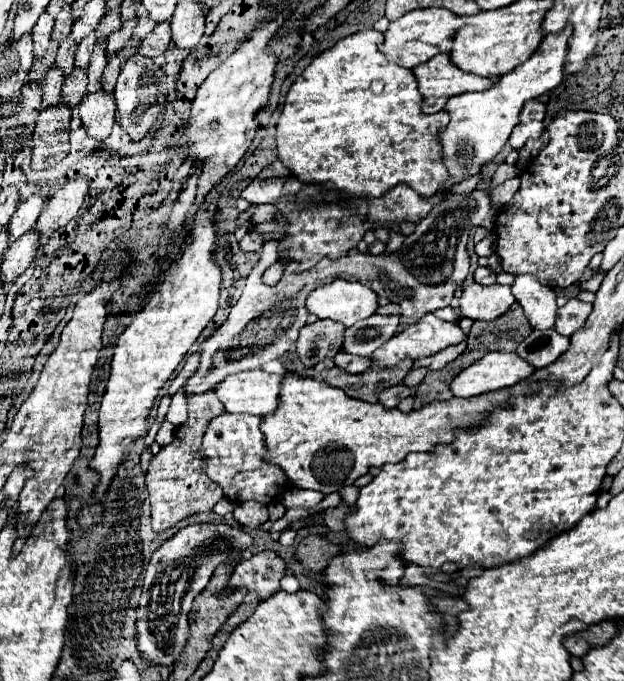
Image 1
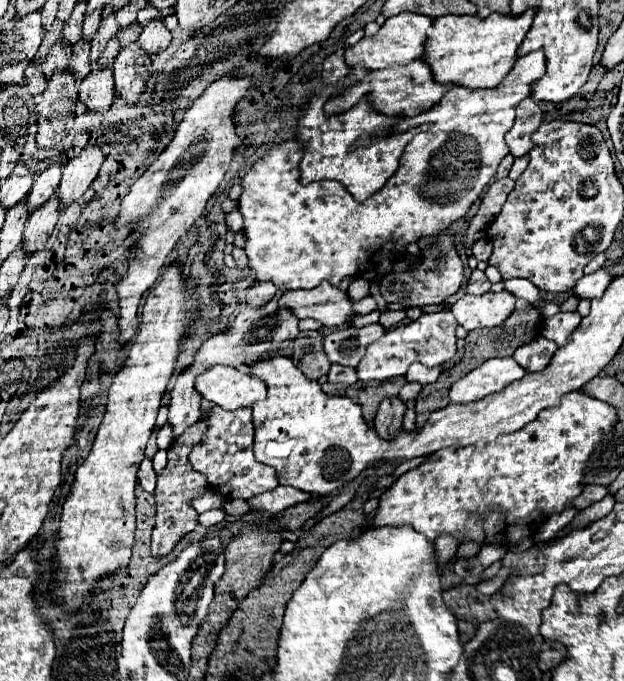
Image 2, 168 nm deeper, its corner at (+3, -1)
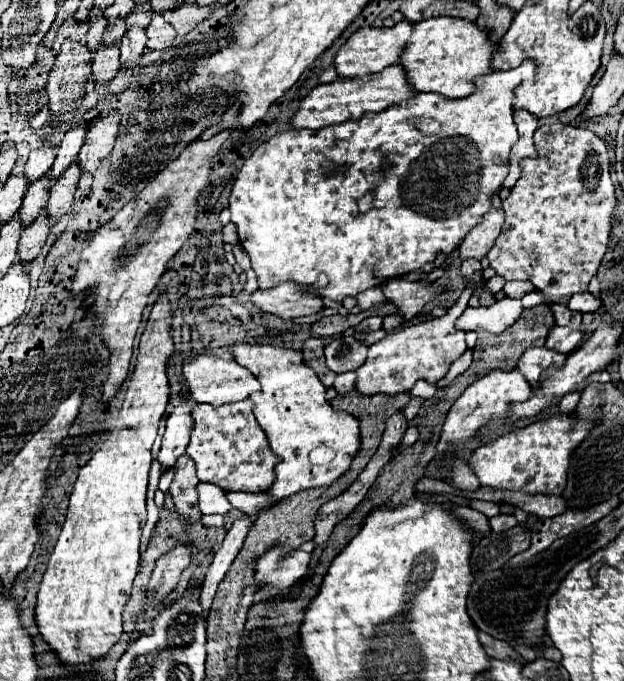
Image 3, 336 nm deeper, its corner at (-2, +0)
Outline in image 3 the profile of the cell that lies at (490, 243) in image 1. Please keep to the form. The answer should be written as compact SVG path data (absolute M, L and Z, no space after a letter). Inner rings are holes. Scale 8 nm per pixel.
M479 270L464 288L456 304L448 309L446 316L422 320L422 322L410 324L410 326L402 326L400 330L388 332L386 338L372 344L368 348L366 362L356 370L356 374L358 374L356 392L364 394L364 396L374 396L374 394L396 396L400 392L410 392L418 380L426 380L428 384L436 384L438 380L442 380L448 374L450 364L466 352L464 332L456 330L454 322L467 308L474 286L481 278L482 270Z

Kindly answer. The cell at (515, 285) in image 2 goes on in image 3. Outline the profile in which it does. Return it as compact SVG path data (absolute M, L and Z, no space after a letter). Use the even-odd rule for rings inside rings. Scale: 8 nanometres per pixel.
M507 281L503 287L503 292L510 298L522 298L528 292L534 292L536 288L530 284L530 281Z

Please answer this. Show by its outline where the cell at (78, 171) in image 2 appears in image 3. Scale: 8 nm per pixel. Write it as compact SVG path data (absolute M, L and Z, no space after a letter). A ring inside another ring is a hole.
M110 110L106 116L100 116L98 122L88 130L84 146L78 156L80 168L84 172L92 174L100 166L100 162L108 156L118 134L118 124L120 124L120 112Z

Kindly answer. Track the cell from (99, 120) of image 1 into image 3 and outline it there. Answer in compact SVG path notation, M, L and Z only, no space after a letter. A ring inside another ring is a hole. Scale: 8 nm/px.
M102 46L100 50L94 52L94 60L92 60L92 72L94 72L94 80L98 84L108 84L116 72L120 70L120 54L118 54L118 46Z

